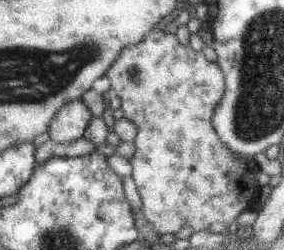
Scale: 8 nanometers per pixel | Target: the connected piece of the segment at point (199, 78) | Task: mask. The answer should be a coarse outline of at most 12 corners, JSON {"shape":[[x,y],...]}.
{"shape":[[158,24],[104,74],[158,234],[235,233],[257,169],[217,62]]}

